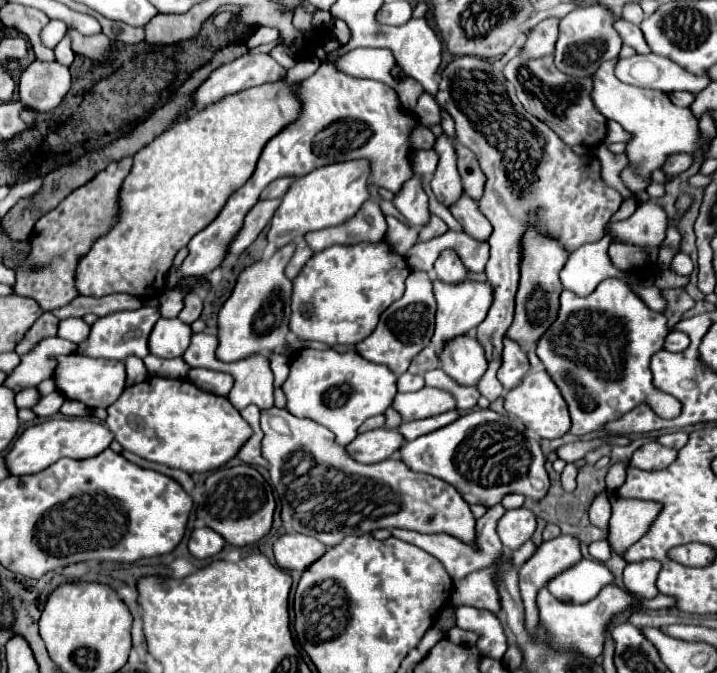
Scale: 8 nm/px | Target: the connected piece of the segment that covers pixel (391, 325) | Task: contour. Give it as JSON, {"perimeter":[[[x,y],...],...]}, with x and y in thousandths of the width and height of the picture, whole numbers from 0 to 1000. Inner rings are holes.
{"perimeter":[[[576,403],[568,412],[565,423],[568,423],[565,438],[534,462],[526,489],[512,504],[495,513],[503,530],[520,539],[540,542],[551,557],[559,557],[568,551],[573,533],[601,510],[601,498],[607,489],[607,444],[604,444],[598,409],[593,403]],[[590,465],[593,465],[593,474],[590,474]],[[590,501],[593,501],[593,510],[590,510]]]}

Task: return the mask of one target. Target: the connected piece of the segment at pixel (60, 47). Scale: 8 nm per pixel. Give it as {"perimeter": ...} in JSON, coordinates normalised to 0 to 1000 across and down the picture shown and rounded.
{"perimeter":[[[95,51],[77,68],[75,77],[81,94],[98,100],[105,88],[105,79],[99,73],[99,56]]]}

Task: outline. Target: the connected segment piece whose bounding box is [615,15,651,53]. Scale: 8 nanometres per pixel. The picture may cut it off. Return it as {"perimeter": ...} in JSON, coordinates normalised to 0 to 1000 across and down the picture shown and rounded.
{"perimeter":[[[858,22],[858,46],[863,46],[869,64],[883,70],[888,79],[905,79],[908,76],[897,49],[894,49],[894,43],[891,43],[891,37],[872,31],[866,22]]]}

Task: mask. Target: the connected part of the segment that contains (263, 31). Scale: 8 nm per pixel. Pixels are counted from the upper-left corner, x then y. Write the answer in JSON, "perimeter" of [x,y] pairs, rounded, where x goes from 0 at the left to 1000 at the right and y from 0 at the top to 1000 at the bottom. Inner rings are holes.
{"perimeter":[[[361,40],[350,55],[347,61],[353,61],[353,70],[358,67],[370,67],[370,64],[381,64],[389,58],[389,46],[386,43],[378,43],[378,40]]]}

